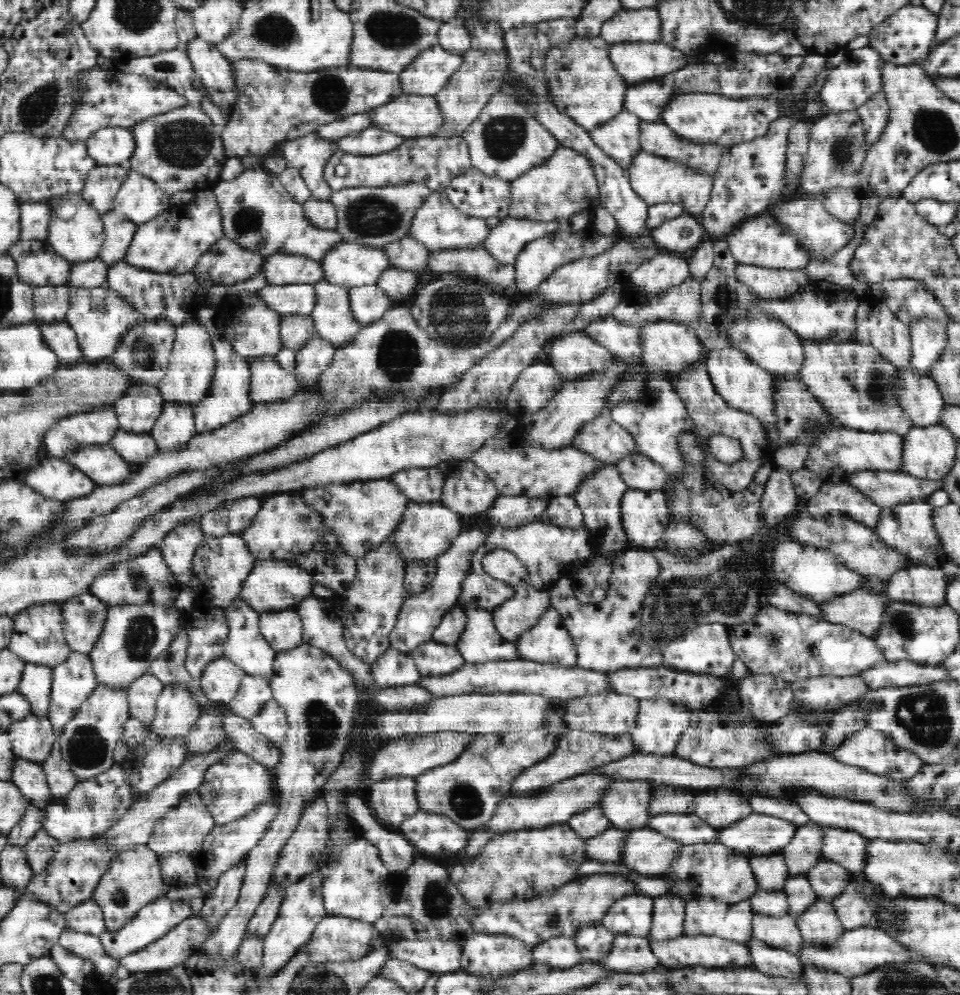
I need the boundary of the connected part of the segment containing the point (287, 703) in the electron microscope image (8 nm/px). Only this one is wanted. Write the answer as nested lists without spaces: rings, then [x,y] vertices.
[[[303,642],[292,650],[277,651],[272,667],[274,674],[269,685],[273,699],[283,708],[289,725],[281,746],[280,764],[273,770],[279,813],[246,858],[246,874],[238,902],[222,918],[218,930],[202,944],[201,954],[218,967],[236,956],[248,923],[267,893],[274,870],[277,870],[282,848],[296,830],[304,809],[321,796],[324,784],[342,762],[361,706],[362,694],[352,673],[325,649]]]

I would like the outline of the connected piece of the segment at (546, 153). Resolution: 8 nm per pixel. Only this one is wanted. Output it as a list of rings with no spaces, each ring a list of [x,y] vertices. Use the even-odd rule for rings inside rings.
[[[501,91],[493,94],[476,120],[469,124],[463,132],[464,141],[468,145],[468,152],[472,166],[491,177],[498,177],[505,181],[516,180],[535,166],[544,164],[559,147],[558,139],[540,123],[523,103],[518,103],[508,93]]]

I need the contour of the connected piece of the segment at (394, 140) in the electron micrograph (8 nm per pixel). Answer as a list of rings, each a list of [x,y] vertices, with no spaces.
[[[368,127],[364,130],[343,136],[337,140],[340,149],[355,155],[377,155],[396,148],[406,140],[394,132],[384,131],[378,127]]]

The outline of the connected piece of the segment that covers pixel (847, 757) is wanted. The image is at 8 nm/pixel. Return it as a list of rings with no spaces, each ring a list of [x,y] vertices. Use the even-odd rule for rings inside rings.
[[[864,728],[850,736],[841,746],[830,755],[839,762],[856,766],[870,773],[885,776],[888,779],[904,782],[916,773],[924,770],[924,762],[912,752],[897,746],[885,733]]]

